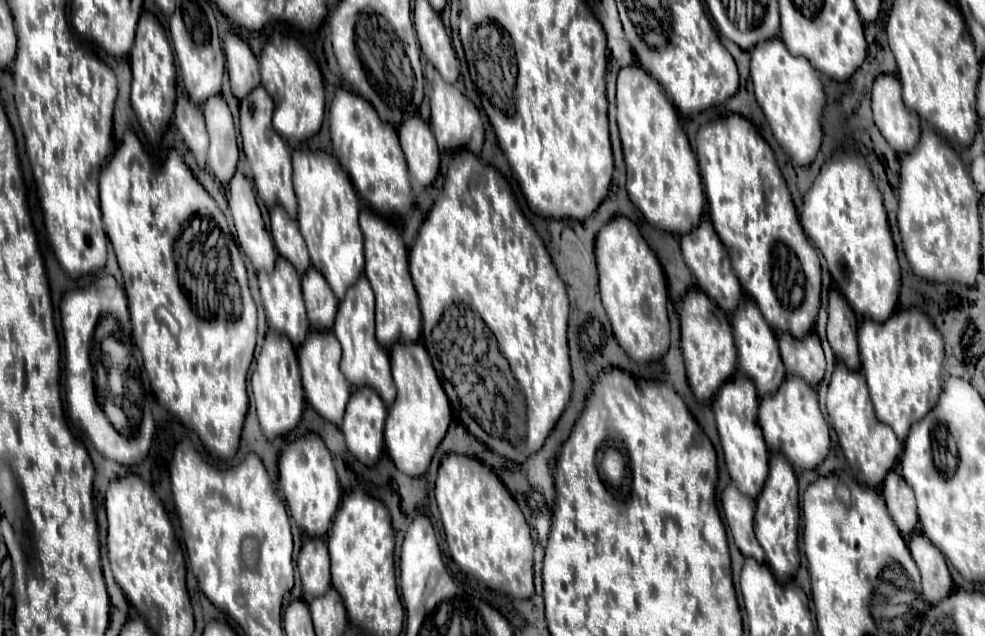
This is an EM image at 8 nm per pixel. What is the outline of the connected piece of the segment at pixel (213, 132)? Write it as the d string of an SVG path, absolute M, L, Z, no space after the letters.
M221 94L205 102L203 114L205 114L207 132L209 132L207 168L217 182L227 186L235 174L237 160L239 160L233 116Z

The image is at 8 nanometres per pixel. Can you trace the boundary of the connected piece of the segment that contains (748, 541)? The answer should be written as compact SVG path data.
M729 484L721 494L721 506L725 512L725 520L731 530L733 542L741 550L741 554L755 558L757 562L765 562L763 548L759 546L753 532L755 500L743 496L735 484Z

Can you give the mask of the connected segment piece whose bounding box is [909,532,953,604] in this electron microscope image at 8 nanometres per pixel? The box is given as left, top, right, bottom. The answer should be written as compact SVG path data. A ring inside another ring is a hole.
M913 532L909 540L911 556L921 572L921 594L929 604L941 602L953 590L953 580L943 554L921 532Z

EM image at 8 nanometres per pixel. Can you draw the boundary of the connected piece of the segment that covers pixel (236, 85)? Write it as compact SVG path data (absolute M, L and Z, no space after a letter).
M229 32L225 36L225 58L227 58L227 74L231 92L237 100L243 100L255 86L259 86L259 64L247 46L239 36Z

